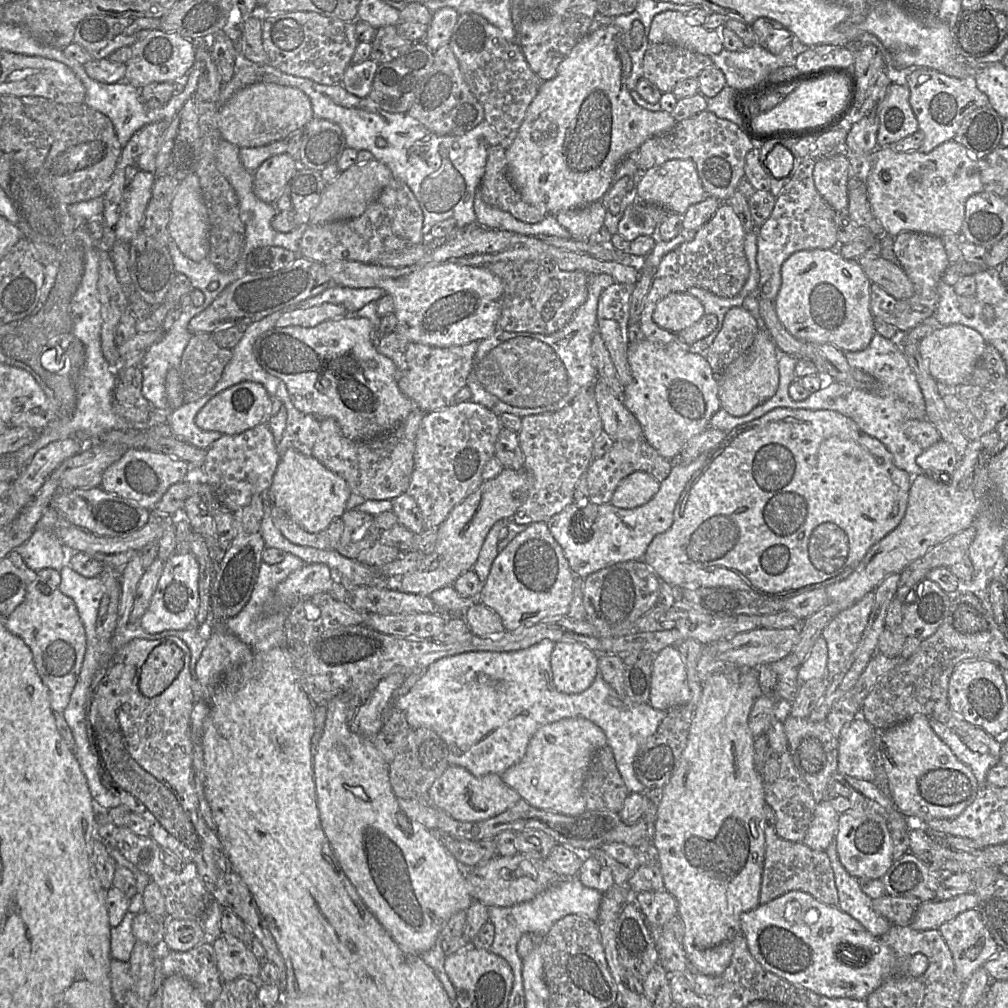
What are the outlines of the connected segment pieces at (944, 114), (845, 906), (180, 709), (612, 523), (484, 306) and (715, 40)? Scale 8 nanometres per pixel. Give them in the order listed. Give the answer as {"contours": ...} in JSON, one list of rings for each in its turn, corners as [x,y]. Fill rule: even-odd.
{"contours":[[[[913,68],[906,74],[910,90],[910,105],[925,137],[918,149],[929,153],[946,141],[952,140],[964,117],[982,107],[990,107],[988,96],[981,92],[974,75],[959,79],[930,68]]],[[[836,837],[825,851],[830,859],[834,872],[835,885],[838,891],[838,907],[876,937],[885,934],[892,924],[875,912],[872,900],[861,889],[858,879],[851,876],[842,865],[838,851]]],[[[169,636],[164,638],[174,641],[182,649],[184,667],[171,685],[161,694],[147,697],[139,689],[142,666],[153,648],[161,644],[161,639],[136,638],[131,640],[113,652],[109,661],[105,662],[94,678],[90,701],[87,705],[87,717],[91,725],[101,780],[104,786],[121,801],[122,805],[147,820],[150,827],[150,836],[160,845],[163,851],[174,852],[186,864],[196,864],[198,875],[212,899],[216,900],[223,908],[228,908],[234,912],[264,947],[267,961],[271,962],[277,969],[277,986],[281,990],[283,998],[286,988],[286,966],[276,942],[253,895],[241,876],[234,870],[216,830],[207,825],[200,812],[199,799],[195,790],[193,743],[190,726],[190,716],[194,706],[190,651],[178,637]]],[[[710,452],[699,455],[689,464],[674,462],[670,474],[660,483],[658,492],[644,505],[633,509],[622,509],[612,504],[598,505],[599,510],[596,520],[592,525],[592,534],[589,538],[585,535],[576,538],[572,532],[572,521],[579,521],[576,514],[579,508],[575,503],[567,505],[560,513],[552,516],[546,523],[547,526],[563,550],[571,571],[582,578],[587,578],[613,564],[642,560],[653,538],[665,532],[673,523],[673,514],[679,497],[687,482],[708,459]]],[[[333,261],[324,265],[328,275],[337,285],[349,288],[381,288],[392,296],[397,318],[395,332],[403,339],[432,347],[450,347],[481,341],[491,336],[496,330],[500,317],[503,296],[502,280],[485,266],[459,265],[445,263],[436,265],[415,264],[395,268],[358,261]]],[[[675,10],[661,12],[653,18],[648,40],[650,44],[672,43],[707,56],[724,49],[722,38],[716,30],[691,25],[685,13]]]]}

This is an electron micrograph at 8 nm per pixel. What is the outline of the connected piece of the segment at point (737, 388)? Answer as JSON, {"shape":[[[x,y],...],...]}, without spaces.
{"shape":[[[759,329],[751,347],[731,363],[718,379],[718,398],[721,407],[730,415],[747,415],[756,406],[774,396],[779,382],[780,352],[765,329]]]}

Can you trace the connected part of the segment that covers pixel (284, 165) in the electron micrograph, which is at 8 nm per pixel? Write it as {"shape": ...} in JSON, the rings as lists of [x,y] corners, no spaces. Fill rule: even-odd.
{"shape":[[[288,153],[270,157],[253,173],[254,194],[261,201],[274,204],[299,167]]]}

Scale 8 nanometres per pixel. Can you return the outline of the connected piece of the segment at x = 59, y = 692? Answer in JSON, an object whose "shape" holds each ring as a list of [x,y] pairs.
{"shape":[[[12,550],[8,554],[11,562],[19,568],[26,581],[26,595],[22,603],[5,620],[4,625],[9,632],[20,637],[30,648],[37,672],[49,691],[50,705],[54,713],[63,714],[70,701],[70,696],[79,678],[87,648],[87,638],[75,602],[64,595],[58,588],[51,589],[38,578],[38,573],[30,569],[21,555]]]}

